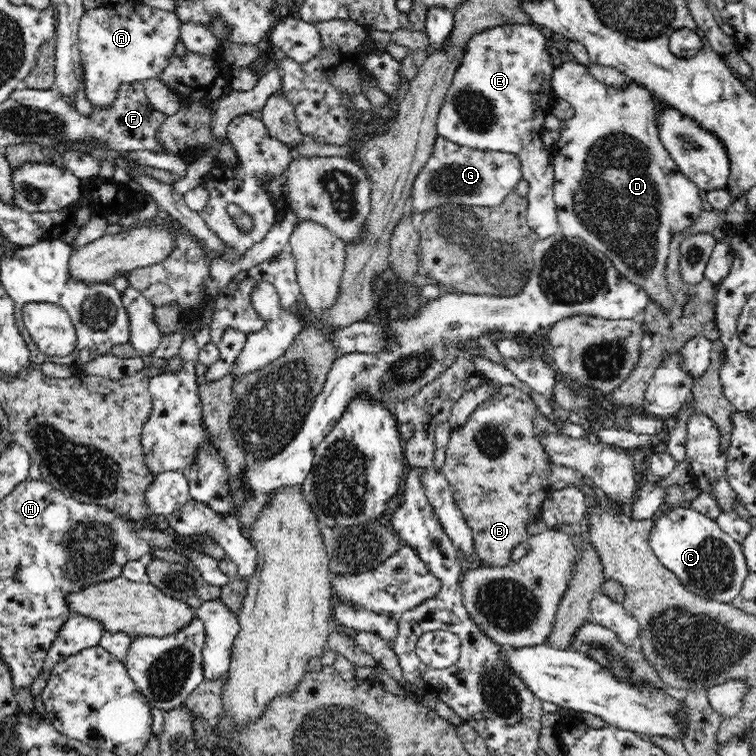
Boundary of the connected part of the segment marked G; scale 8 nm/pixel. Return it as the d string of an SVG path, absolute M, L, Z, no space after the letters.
M438 135L430 158L413 182L409 199L411 214L415 221L421 221L434 208L448 205L500 207L522 179L520 159L516 155L463 147Z

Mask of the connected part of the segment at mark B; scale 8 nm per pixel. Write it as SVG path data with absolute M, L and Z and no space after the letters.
M501 385L470 418L452 429L442 468L456 507L462 511L472 535L474 554L491 566L507 565L512 550L524 544L526 528L541 514L541 504L551 493L548 482L551 456L539 443L533 416L540 413L536 401L516 386Z

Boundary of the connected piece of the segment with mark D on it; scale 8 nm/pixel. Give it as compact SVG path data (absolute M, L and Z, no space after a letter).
M572 61L562 63L555 69L551 78L551 87L557 98L568 101L574 109L574 116L570 120L561 120L560 136L550 146L555 180L553 195L560 233L566 237L578 237L583 242L594 246L612 261L612 264L623 278L634 282L640 289L646 290L651 301L655 302L660 308L665 308L665 310L672 308L674 306L674 296L673 292L669 290L669 282L667 282L667 275L665 274L670 244L676 234L687 230L700 219L703 210L707 208L707 203L703 197L703 192L697 187L697 184L694 184L694 181L684 176L684 173L677 167L677 164L672 160L669 152L664 148L659 139L657 121L655 119L656 114L654 113L656 112L654 94L644 89L644 87L638 86L638 83L631 82L631 80L627 80L626 84L621 87L605 85L597 79L592 68Z

